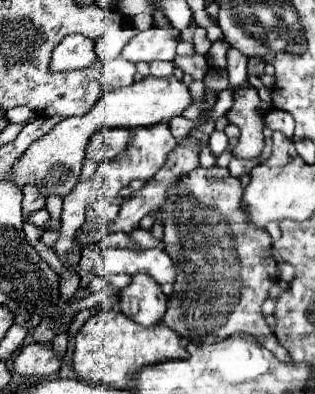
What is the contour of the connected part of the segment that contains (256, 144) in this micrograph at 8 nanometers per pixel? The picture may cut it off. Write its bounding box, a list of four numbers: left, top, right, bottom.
[227,87,263,159]

